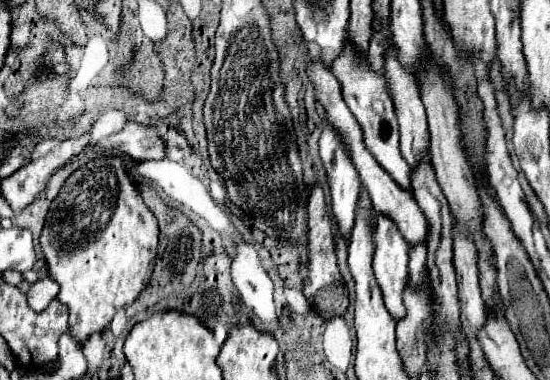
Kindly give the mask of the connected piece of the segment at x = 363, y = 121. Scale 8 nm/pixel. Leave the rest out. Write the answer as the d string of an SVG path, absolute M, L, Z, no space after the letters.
M345 43L345 47L343 47L339 59L335 59L331 71L343 87L343 99L345 99L347 107L351 109L351 113L355 115L355 119L361 125L363 141L365 141L367 149L373 153L377 163L395 179L395 183L399 183L405 191L411 193L413 191L413 185L411 185L413 169L407 165L407 161L401 157L401 151L399 151L399 125L395 123L395 109L387 95L385 81L369 67L369 63L365 59L359 59L355 55L351 43Z

